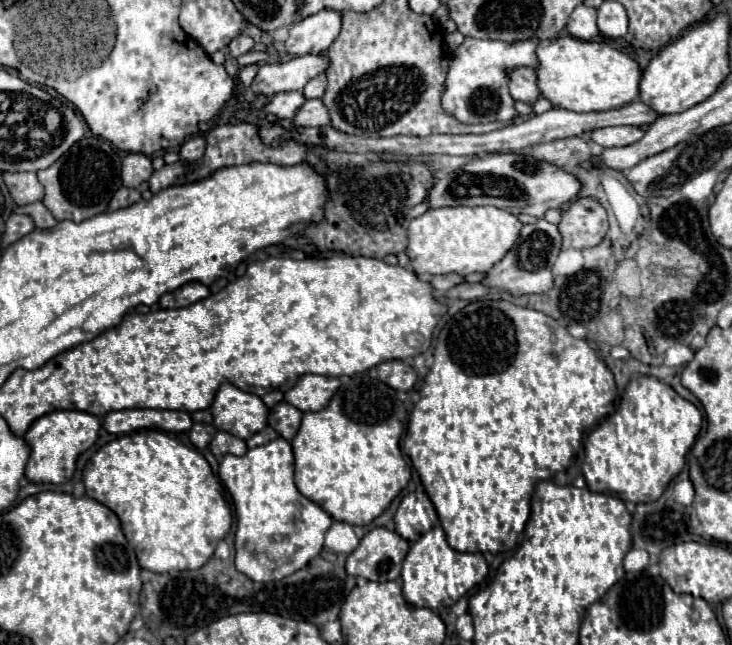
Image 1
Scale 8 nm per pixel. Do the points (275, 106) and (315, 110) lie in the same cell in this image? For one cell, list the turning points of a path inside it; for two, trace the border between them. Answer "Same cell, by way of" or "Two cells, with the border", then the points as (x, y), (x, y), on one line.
Two cells, with the border (293, 119), (297, 115), (297, 112), (300, 112), (300, 109), (304, 107), (306, 99)

